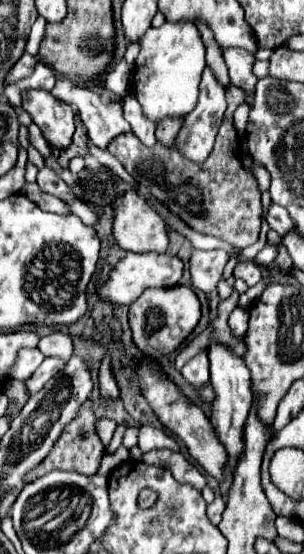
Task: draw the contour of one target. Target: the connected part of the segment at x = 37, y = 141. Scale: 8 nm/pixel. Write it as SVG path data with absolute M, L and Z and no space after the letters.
M32 124L28 130L30 130L30 144L32 144L32 146L34 146L34 148L36 148L36 150L38 150L38 152L44 156L44 158L48 158L52 150L50 150L48 142L44 140L44 136L42 136L40 128L38 128L36 124Z

